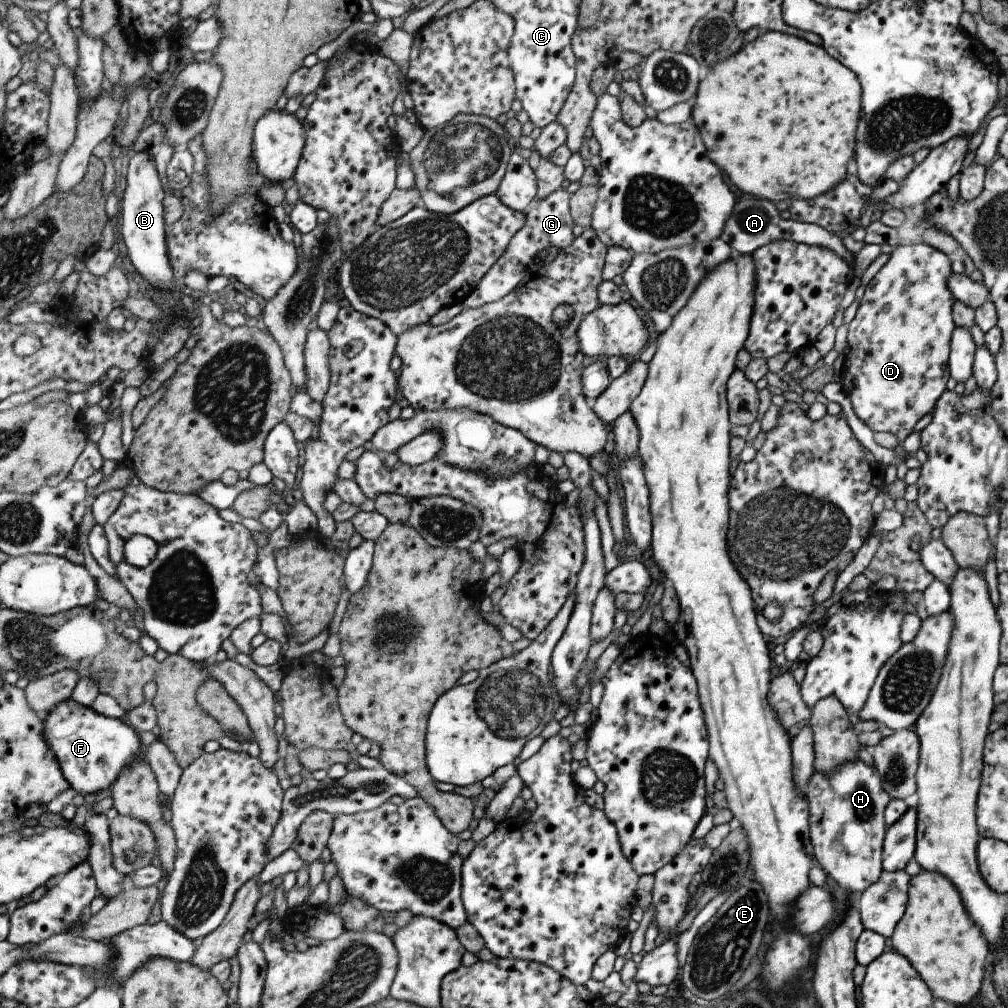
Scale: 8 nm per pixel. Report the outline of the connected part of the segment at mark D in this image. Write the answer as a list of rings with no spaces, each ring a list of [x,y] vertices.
[[[919,243],[893,248],[889,259],[865,285],[854,318],[848,323],[843,353],[843,382],[849,378],[847,394],[857,418],[871,433],[889,433],[901,442],[913,432],[921,416],[936,405],[950,377],[948,352],[950,334],[955,328],[952,321],[954,298],[947,288],[946,278],[951,272],[948,258],[937,249]]]

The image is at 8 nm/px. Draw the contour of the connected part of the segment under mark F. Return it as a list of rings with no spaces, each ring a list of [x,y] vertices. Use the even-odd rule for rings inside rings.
[[[71,698],[55,705],[45,717],[45,736],[71,787],[81,794],[97,794],[113,787],[118,776],[137,759],[145,759],[145,746],[129,723],[99,714]]]

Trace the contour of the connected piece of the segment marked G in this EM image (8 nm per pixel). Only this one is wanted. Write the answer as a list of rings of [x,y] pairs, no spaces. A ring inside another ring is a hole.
[[[559,189],[545,200],[538,201],[537,207],[527,213],[526,225],[511,241],[507,252],[483,277],[482,282],[479,283],[479,286],[470,295],[470,298],[463,302],[464,308],[478,309],[486,304],[505,298],[522,282],[527,270],[536,267],[542,250],[552,246],[556,246],[559,250],[566,249],[576,239],[575,234],[573,234],[573,226],[575,226],[576,222],[571,214],[571,199],[572,195],[566,189]]]

